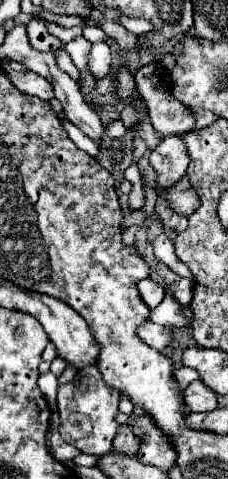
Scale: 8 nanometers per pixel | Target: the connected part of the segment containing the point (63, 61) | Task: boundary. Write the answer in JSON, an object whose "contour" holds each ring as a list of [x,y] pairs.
{"contour":[[[60,47],[60,49],[56,49],[56,61],[58,61],[58,67],[62,69],[62,71],[66,71],[74,81],[80,81],[80,71],[76,69],[76,65],[72,63],[72,59],[70,59],[70,55]]]}

